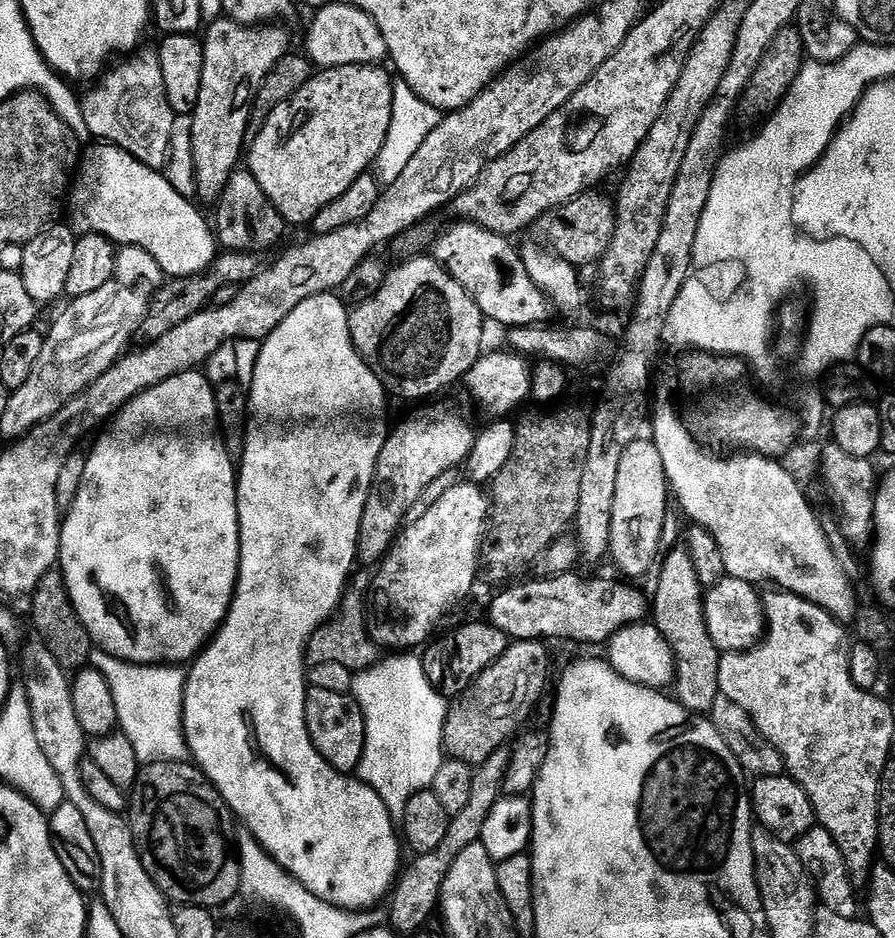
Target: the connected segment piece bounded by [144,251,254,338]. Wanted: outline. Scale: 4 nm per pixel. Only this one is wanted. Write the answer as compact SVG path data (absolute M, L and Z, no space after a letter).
M229 252L217 255L212 264L204 272L196 276L177 276L169 279L167 283L159 289L156 301L152 304L152 313L148 316L148 321L144 324L144 332L148 338L155 338L168 332L174 326L186 322L194 313L201 311L209 303L211 296L219 294L223 288L240 286L244 284L254 272L252 266L253 257L246 252Z

